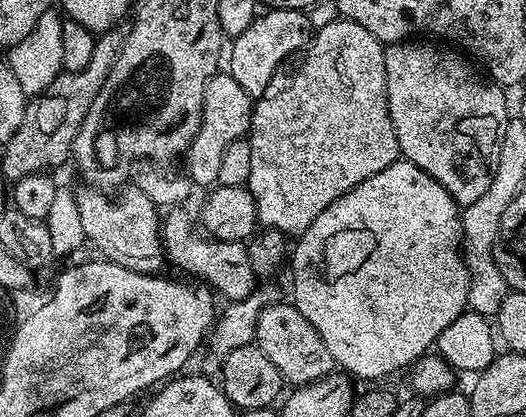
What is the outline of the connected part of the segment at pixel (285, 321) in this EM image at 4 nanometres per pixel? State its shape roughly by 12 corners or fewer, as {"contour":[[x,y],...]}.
{"contour":[[293,302],[263,309],[253,343],[290,386],[331,375],[324,338]]}

